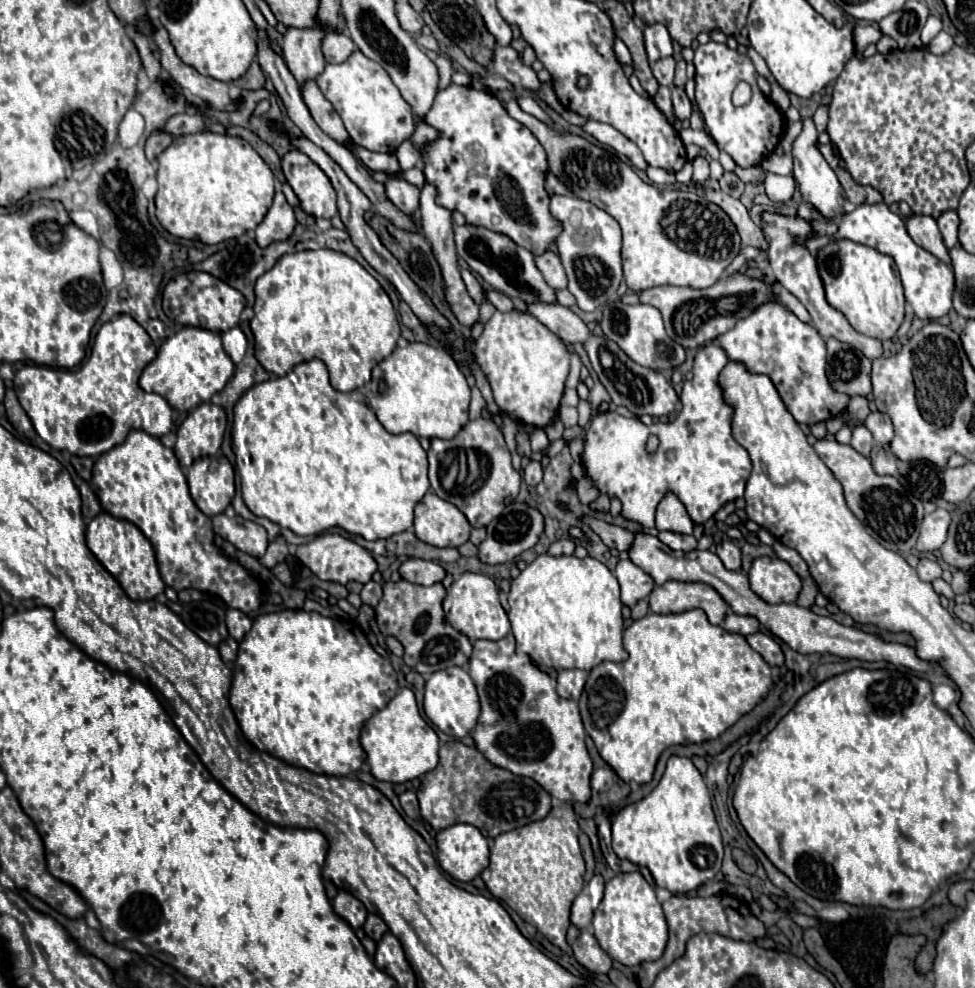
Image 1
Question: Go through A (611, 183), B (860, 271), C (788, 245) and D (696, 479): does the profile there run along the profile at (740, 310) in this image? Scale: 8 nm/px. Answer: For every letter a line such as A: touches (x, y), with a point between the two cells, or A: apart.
A: touches (682, 286)
B: apart
C: touches (797, 299)
D: touches (704, 345)

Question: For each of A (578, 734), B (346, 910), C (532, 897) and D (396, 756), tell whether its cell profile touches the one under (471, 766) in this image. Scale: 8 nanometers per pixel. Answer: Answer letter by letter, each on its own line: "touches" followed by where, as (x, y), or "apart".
A: touches (513, 772)
B: apart
C: touches (525, 824)
D: touches (437, 762)

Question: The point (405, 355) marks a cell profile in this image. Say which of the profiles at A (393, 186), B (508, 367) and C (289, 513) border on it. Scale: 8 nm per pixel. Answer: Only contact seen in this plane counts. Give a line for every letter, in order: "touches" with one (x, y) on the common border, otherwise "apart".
A: apart
B: apart
C: touches (381, 423)

